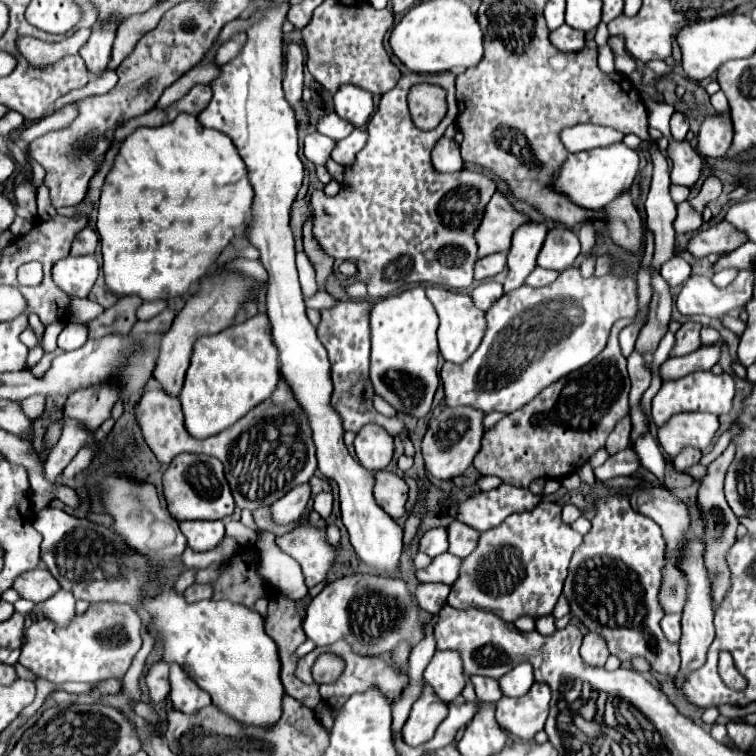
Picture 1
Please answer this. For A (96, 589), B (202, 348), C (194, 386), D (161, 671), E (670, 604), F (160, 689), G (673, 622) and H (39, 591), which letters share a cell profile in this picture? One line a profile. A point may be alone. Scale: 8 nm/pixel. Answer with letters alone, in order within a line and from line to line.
A
B C
D F
E
G
H

